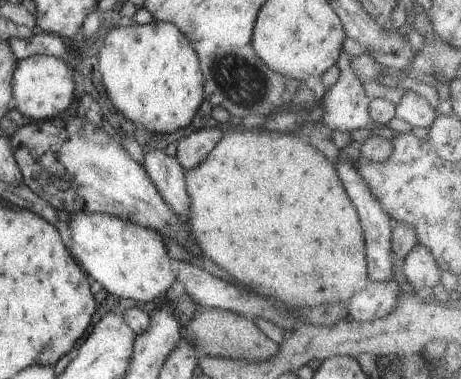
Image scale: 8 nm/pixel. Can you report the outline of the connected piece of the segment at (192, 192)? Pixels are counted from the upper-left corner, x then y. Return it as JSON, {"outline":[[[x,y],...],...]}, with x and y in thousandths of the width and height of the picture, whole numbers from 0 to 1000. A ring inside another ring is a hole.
{"outline":[[[503,338],[473,372],[464,396],[416,449],[401,454],[401,483],[410,517],[410,583],[406,596],[440,665],[440,675],[486,707],[525,757],[570,784],[594,784],[633,810],[683,810],[751,797],[790,757],[798,736],[792,628],[772,546],[751,512],[725,430],[685,388],[668,380],[646,354],[588,346],[575,338]]]}

